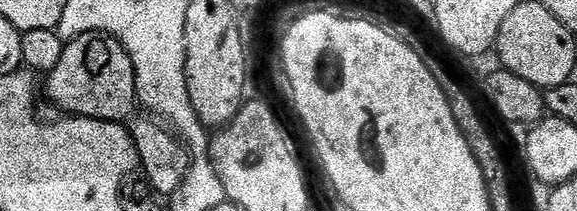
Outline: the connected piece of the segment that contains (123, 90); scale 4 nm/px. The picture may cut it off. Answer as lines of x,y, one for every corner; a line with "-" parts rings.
90,32
69,41
62,52
62,61
59,62
58,68
54,68
51,74
47,75
46,82
49,100
60,109
60,112
68,116
97,118
103,122
124,124
127,123
127,118
138,110
134,64
131,63
124,45
108,34

